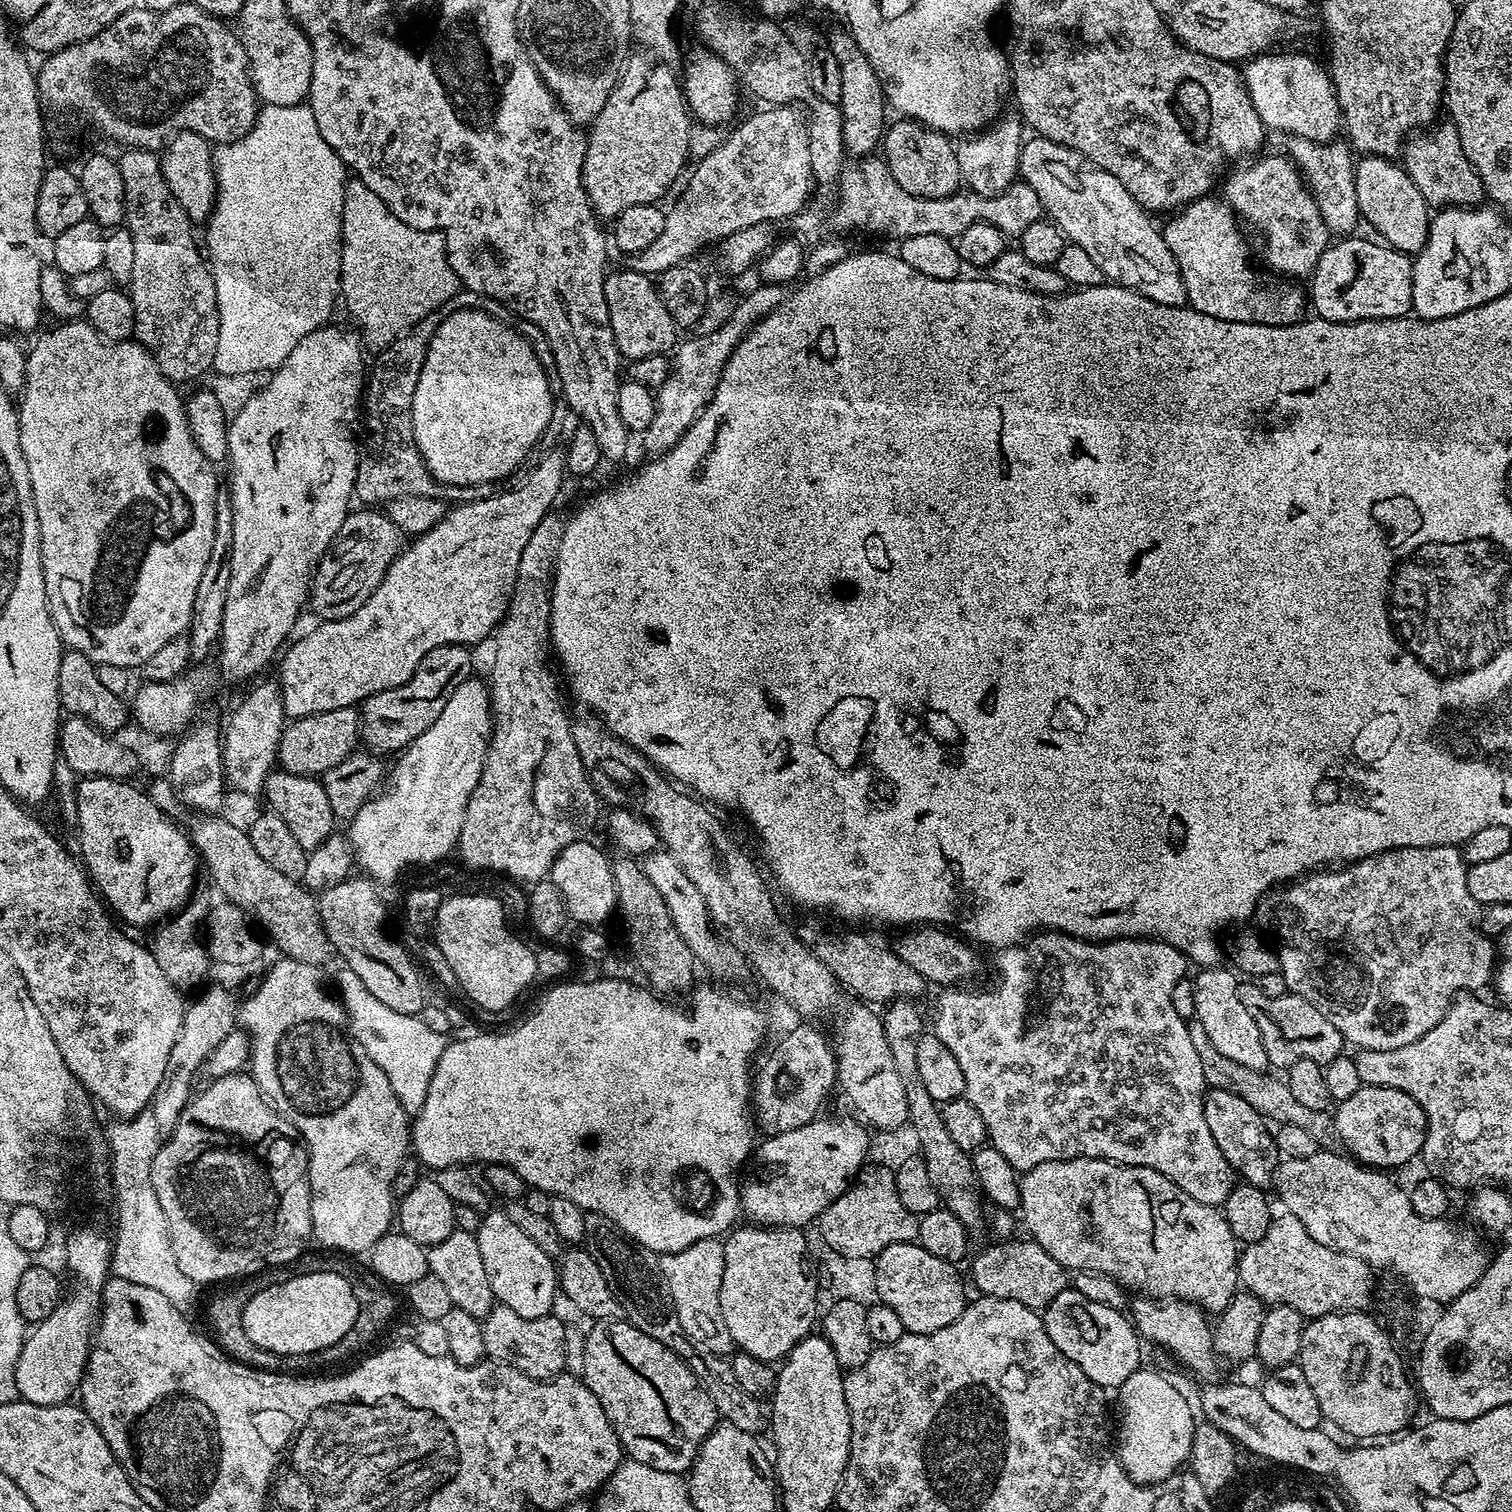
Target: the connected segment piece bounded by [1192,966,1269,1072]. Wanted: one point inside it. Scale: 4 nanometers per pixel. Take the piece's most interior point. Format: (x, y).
(1219, 1011)

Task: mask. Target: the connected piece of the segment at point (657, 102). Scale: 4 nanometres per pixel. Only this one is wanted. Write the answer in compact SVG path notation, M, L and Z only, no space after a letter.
M651 55L627 57L620 83L606 98L606 106L596 115L587 133L588 149L584 159L584 189L592 211L608 222L615 221L622 210L639 204L656 204L668 192L668 187L680 176L684 163L690 160L688 139L692 137L693 117L688 111L681 81L667 63Z

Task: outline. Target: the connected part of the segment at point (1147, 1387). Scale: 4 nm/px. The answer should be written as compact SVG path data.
M1137 1370L1130 1374L1130 1378L1126 1378L1126 1382L1118 1389L1118 1455L1120 1465L1126 1474L1130 1474L1130 1478L1134 1478L1134 1482L1157 1486L1172 1475L1175 1477L1189 1463L1198 1420L1192 1417L1192 1408L1187 1398L1162 1373L1144 1371Z

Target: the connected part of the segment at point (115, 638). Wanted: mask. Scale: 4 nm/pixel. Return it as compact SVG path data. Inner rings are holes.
M79 318L60 322L57 328L45 336L35 337L36 345L28 352L26 382L22 399L18 404L20 422L20 445L30 470L30 486L34 494L34 506L40 527L40 557L46 582L46 598L52 622L60 639L71 651L86 654L93 664L122 666L129 670L139 669L166 642L185 635L192 623L194 594L206 562L210 558L210 546L214 546L214 518L216 517L216 472L214 464L195 444L188 428L185 412L185 397L180 397L177 385L161 374L148 349L136 343L135 339L105 340L92 329L87 319Z

